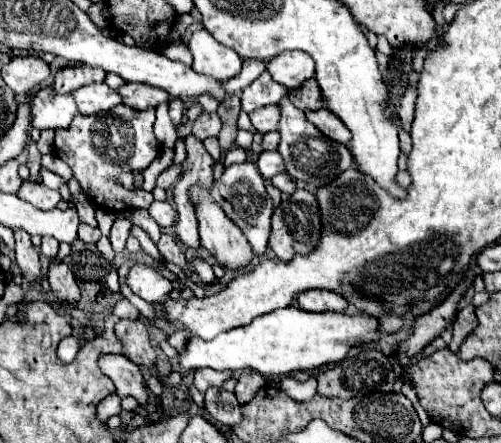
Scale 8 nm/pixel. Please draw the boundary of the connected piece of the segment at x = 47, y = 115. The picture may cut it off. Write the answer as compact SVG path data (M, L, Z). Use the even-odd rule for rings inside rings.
M42 88L32 96L32 126L38 130L68 128L78 114L76 102L70 94L56 94L52 88Z

